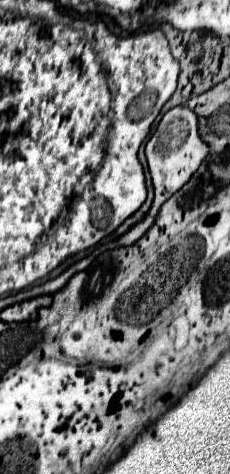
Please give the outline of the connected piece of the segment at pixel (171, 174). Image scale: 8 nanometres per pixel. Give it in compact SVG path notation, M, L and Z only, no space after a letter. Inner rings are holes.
M176 106L176 108L168 110L168 112L162 116L162 120L160 120L156 132L152 134L152 138L146 142L146 158L148 158L148 168L150 168L150 176L152 176L152 184L154 184L154 202L152 202L150 210L146 212L146 216L144 216L134 228L130 228L126 234L122 234L120 238L107 242L106 245L103 244L96 247L95 251L70 265L58 277L48 280L41 285L31 287L26 292L23 292L23 294L25 294L24 300L44 294L54 294L65 286L72 274L89 268L90 264L106 250L112 250L114 246L128 246L128 244L134 244L138 238L142 238L142 234L152 226L152 222L154 222L154 218L156 218L160 206L162 206L176 190L180 190L180 188L190 180L190 176L198 170L200 162L206 158L206 154L208 154L208 146L206 146L206 144L202 142L202 138L198 136L196 114L194 114L192 110L188 110L188 108L184 108L184 106Z

